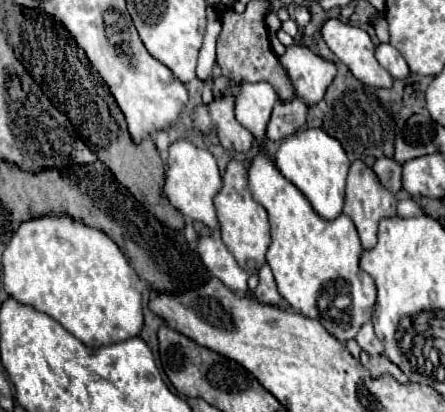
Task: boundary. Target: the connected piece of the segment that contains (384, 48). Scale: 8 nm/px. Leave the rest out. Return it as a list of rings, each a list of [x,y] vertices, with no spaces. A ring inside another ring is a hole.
[[[381,43],[377,47],[377,61],[381,63],[381,67],[385,67],[395,79],[407,79],[409,77],[409,65],[407,61],[401,57],[401,53],[389,45],[389,43]]]

